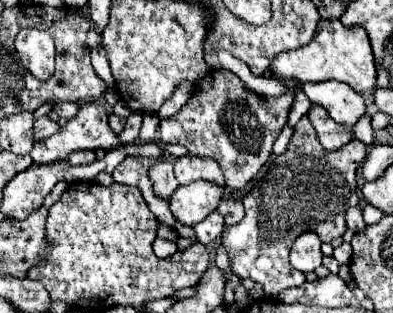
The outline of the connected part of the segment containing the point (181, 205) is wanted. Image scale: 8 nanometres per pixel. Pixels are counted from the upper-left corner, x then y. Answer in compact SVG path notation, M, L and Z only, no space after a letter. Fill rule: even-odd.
M205 180L179 186L169 198L169 210L183 226L195 226L205 220L223 198L223 188Z

